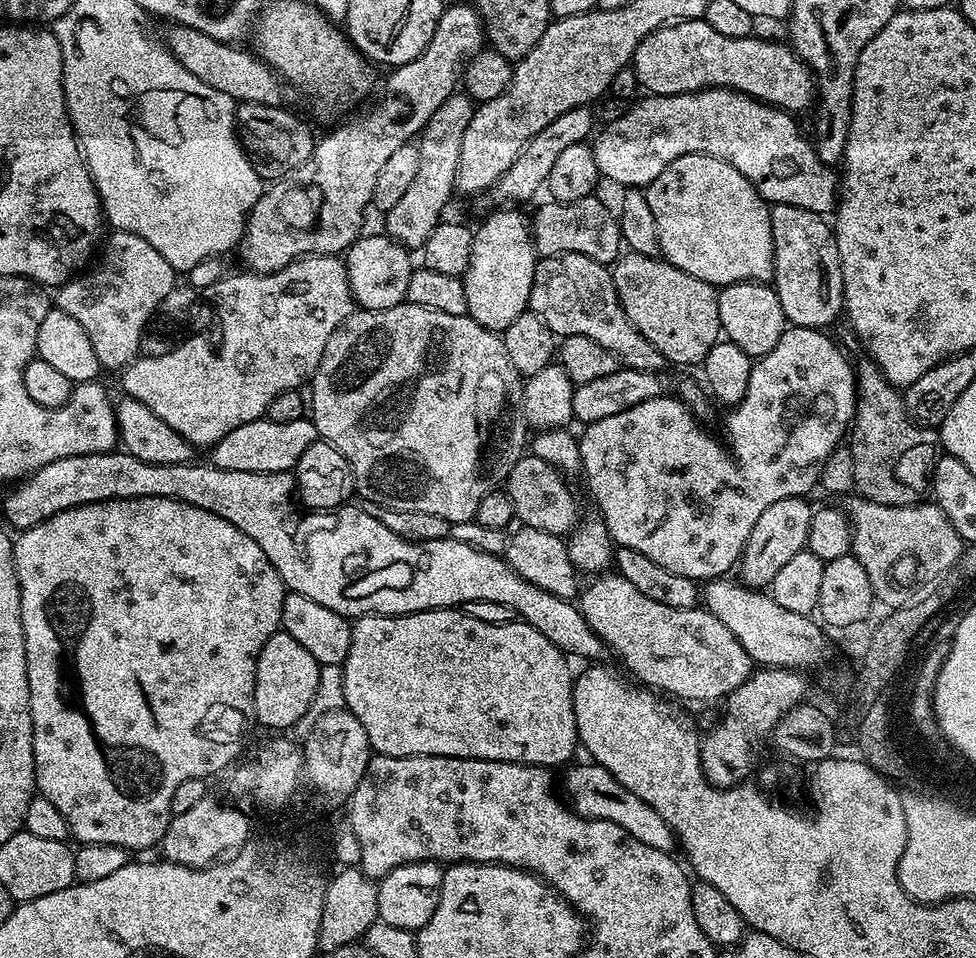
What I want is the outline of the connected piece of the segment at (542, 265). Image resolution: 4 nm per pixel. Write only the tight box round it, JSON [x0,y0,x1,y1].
[527,252,666,372]

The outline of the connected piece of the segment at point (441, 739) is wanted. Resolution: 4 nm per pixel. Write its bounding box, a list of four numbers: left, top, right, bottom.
[342,608,578,765]

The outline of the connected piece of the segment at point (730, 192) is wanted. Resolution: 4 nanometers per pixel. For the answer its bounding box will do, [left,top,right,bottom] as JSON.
[646,154,775,286]

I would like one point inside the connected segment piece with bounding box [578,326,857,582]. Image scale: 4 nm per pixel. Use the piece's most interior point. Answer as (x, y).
(663, 486)

